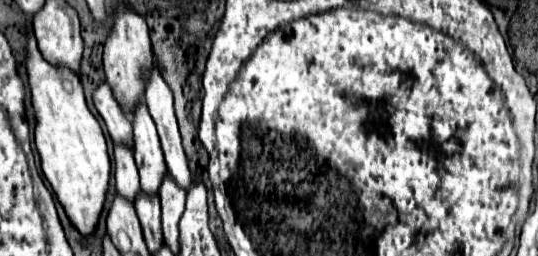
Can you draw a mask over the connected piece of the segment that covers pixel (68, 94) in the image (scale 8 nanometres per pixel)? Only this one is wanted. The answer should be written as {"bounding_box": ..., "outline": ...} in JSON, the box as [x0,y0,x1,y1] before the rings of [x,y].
{"bounding_box":[25,17,111,235],"outline":[[[29,17],[25,23],[25,37],[27,37],[25,67],[31,89],[31,105],[37,119],[35,147],[41,157],[41,169],[47,181],[51,183],[59,203],[65,207],[71,223],[83,235],[89,235],[97,225],[109,185],[111,161],[107,155],[105,135],[99,121],[85,103],[83,87],[79,83],[77,73],[71,71],[69,67],[53,65],[41,55]]]}

